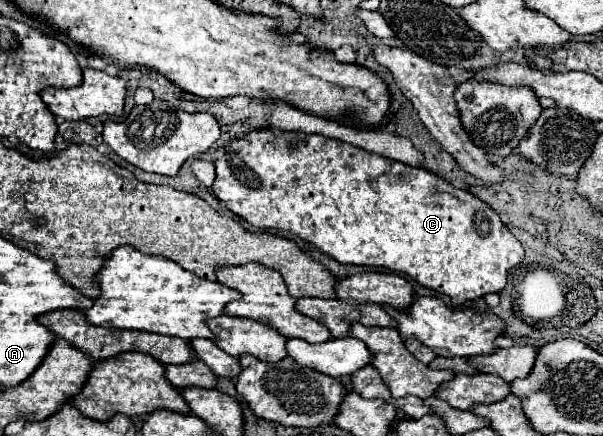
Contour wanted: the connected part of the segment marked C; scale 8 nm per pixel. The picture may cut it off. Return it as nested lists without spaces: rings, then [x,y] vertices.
[[[268,127],[244,135],[214,163],[214,195],[250,225],[294,233],[316,245],[322,253],[334,257],[338,263],[386,267],[404,273],[420,285],[448,295],[456,307],[488,293],[500,293],[510,269],[524,261],[520,241],[508,231],[488,203],[466,189],[450,185],[428,169],[392,163],[380,155],[366,153],[322,135],[272,131],[278,129]]]

